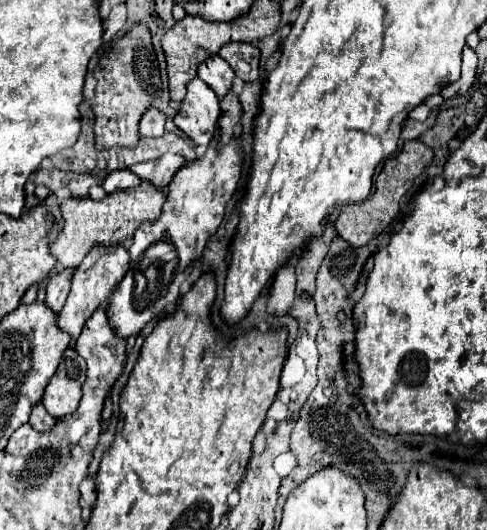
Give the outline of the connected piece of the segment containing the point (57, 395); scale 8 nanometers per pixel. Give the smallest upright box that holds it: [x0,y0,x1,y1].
[41,347,85,419]

